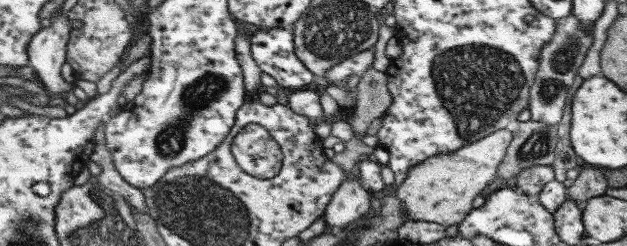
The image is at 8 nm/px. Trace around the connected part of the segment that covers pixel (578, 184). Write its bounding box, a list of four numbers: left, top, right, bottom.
[566,165,608,205]

